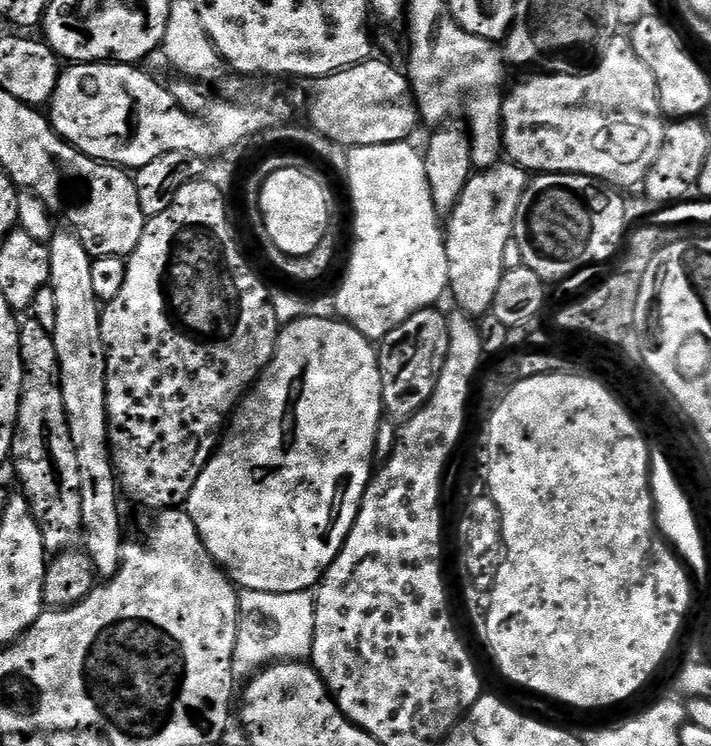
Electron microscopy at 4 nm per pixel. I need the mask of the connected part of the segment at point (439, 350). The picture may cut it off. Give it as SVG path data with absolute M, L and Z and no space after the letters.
M433 306L410 314L410 318L406 318L406 322L394 326L394 330L390 330L390 334L386 334L386 338L379 341L378 355L380 357L380 373L382 374L382 402L387 419L393 422L403 422L410 419L422 406L426 406L426 402L434 394L436 380L440 376L442 366L446 362L446 354L450 350L448 316L445 313L440 313L440 310L439 307Z

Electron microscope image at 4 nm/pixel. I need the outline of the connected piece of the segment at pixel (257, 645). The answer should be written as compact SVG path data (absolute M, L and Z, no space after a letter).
M262 590L241 591L232 667L237 681L247 681L270 664L307 661L314 642L315 609L316 597L311 591L294 594L266 594Z

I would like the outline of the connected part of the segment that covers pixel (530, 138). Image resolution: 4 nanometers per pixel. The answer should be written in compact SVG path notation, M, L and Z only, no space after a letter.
M617 34L587 70L536 74L516 84L504 97L502 126L504 152L511 163L529 174L569 172L575 176L593 176L617 190L643 185L644 178L664 141L666 120L660 111L660 99L650 74L650 66L634 54L627 35Z

